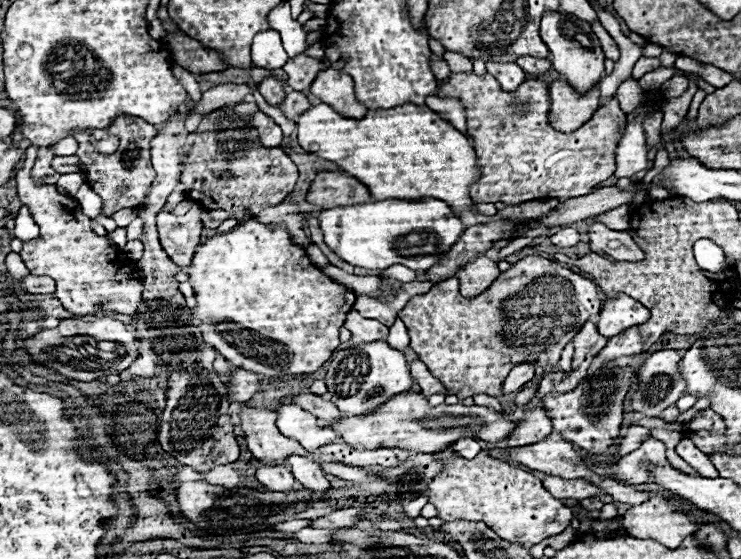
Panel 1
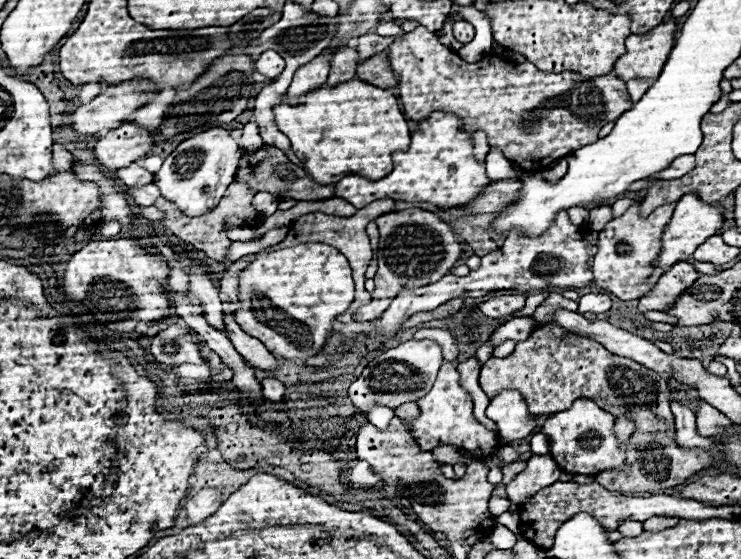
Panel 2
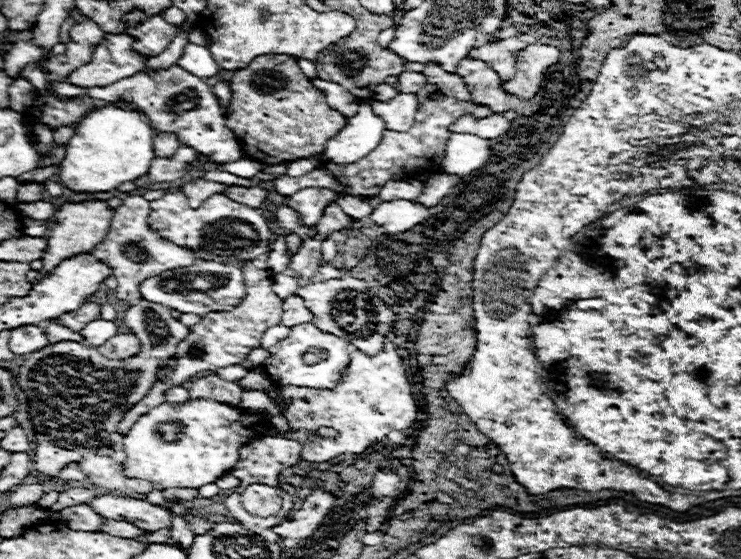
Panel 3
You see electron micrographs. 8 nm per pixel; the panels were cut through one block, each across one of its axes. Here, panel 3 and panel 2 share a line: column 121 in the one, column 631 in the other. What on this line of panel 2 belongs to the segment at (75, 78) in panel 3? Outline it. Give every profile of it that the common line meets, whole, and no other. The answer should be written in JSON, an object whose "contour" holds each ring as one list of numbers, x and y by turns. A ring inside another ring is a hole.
{"contour":[[668,20,658,24,646,34,630,34,626,38,626,52,616,60,614,72,620,76,620,80,632,80,634,76,638,78,658,78,662,72,662,64,666,64,670,48,674,46,674,32,676,32,676,22]]}

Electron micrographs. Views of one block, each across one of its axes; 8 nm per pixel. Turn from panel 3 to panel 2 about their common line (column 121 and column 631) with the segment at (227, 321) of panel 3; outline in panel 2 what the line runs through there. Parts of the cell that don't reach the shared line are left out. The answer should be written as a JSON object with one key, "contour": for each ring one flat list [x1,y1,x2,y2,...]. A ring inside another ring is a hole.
{"contour":[[620,416,616,422,614,422,614,434,616,434,616,440,618,442,624,442,630,438,630,434,634,432,634,422,628,420,626,416]]}

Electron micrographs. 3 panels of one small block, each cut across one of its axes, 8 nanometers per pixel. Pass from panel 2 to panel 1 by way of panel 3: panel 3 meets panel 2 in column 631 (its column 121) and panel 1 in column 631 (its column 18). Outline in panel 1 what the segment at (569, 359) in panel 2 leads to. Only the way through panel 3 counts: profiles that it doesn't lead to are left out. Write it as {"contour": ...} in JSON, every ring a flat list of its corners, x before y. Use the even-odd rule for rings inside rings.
{"contour":[[608,362,600,368,600,372,586,376,578,388,566,394,546,394,542,398,542,406,550,416,554,430,564,438,576,444,590,454,606,454,610,446,614,446,616,438,620,436,620,426,624,418,624,398,634,384,636,372,628,366,620,368,616,362]]}

